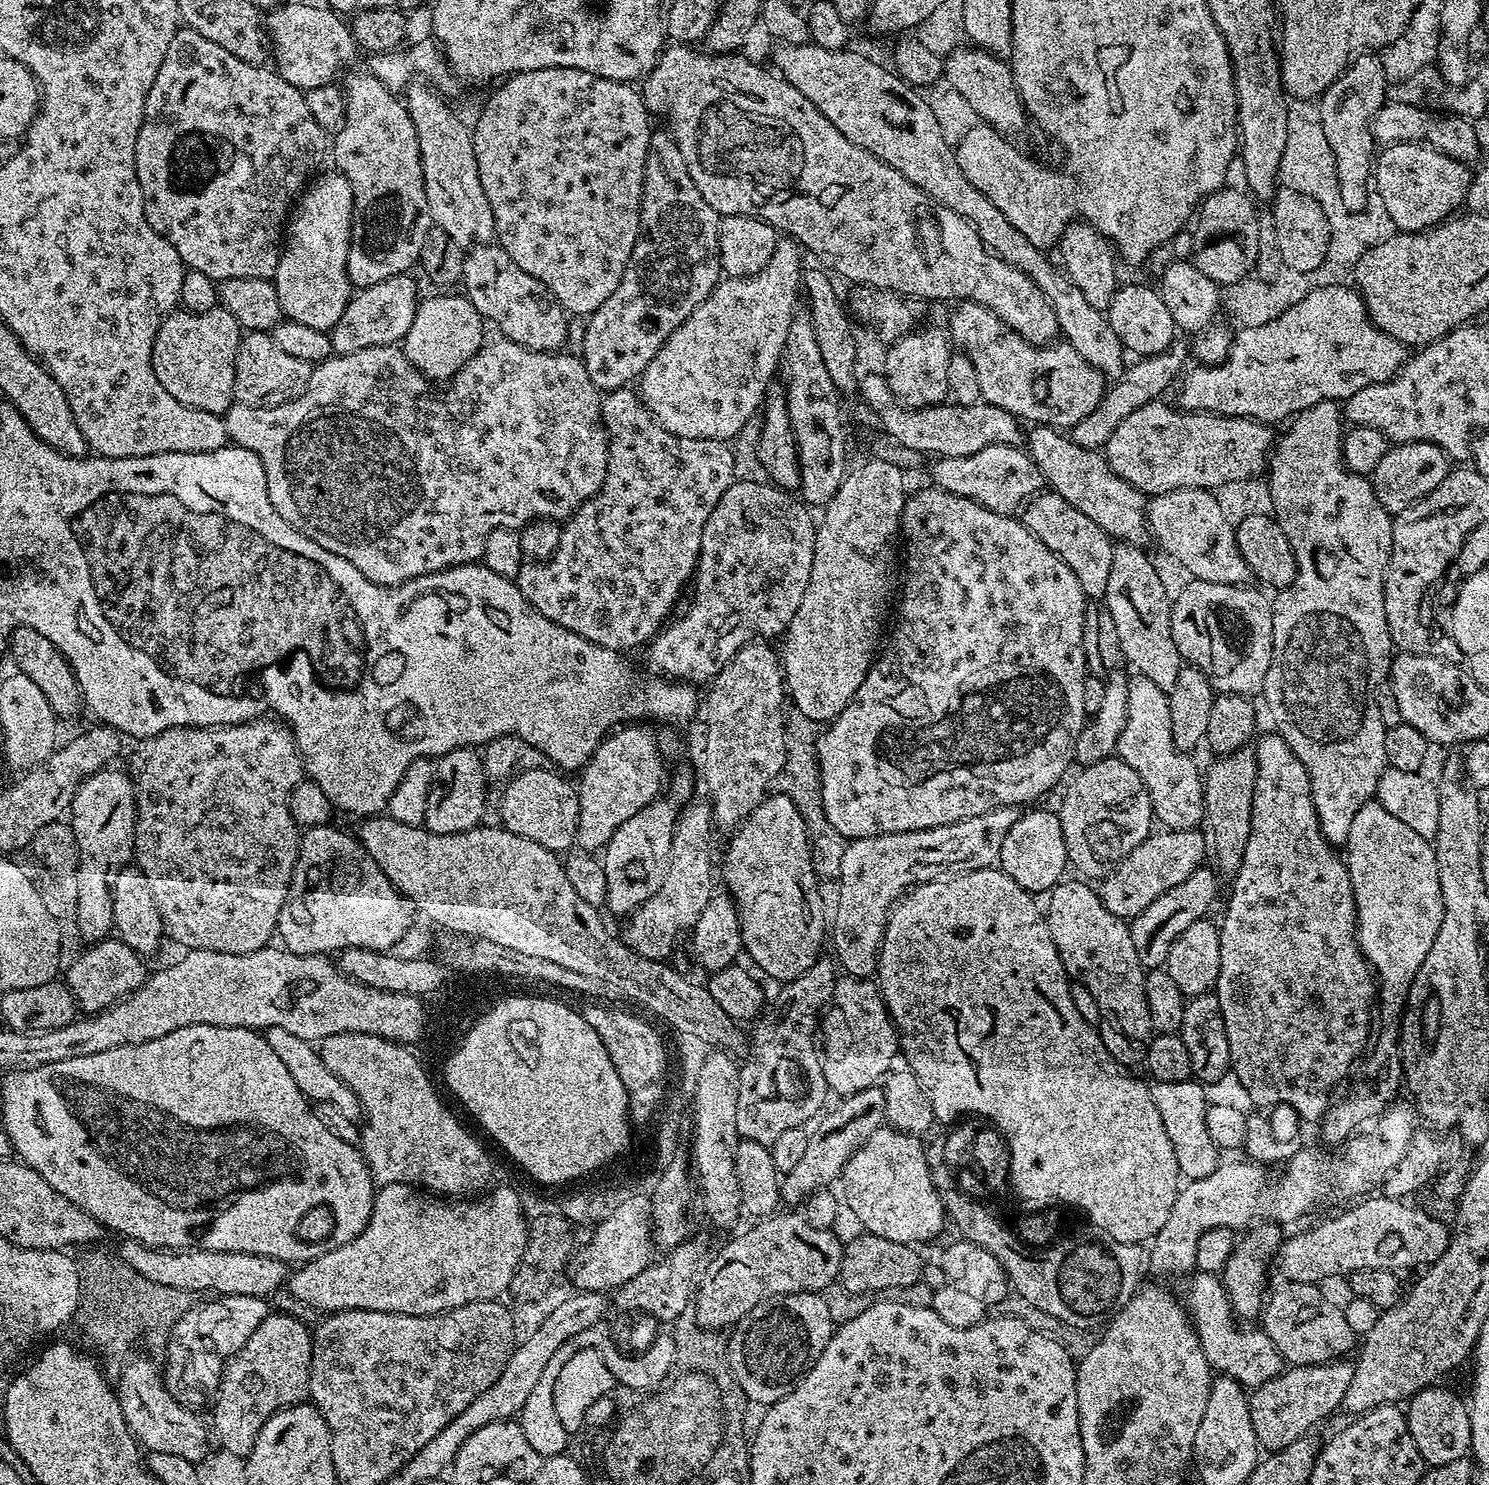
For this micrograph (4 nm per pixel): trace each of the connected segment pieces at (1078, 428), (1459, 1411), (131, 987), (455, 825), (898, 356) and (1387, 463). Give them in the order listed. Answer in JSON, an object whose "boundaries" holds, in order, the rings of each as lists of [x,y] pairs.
{"boundaries":[[[[1175,342],[1168,347],[1167,352],[1133,359],[1133,364],[1131,361],[1124,371],[1111,381],[1110,387],[1098,402],[1098,406],[1094,406],[1091,414],[1079,420],[1070,429],[1070,439],[1083,448],[1103,449],[1104,443],[1108,441],[1110,434],[1118,426],[1118,422],[1122,422],[1122,418],[1126,418],[1126,414],[1134,414],[1134,410],[1138,410],[1138,406],[1146,406],[1151,400],[1161,399],[1165,395],[1163,392],[1171,386],[1172,379],[1176,375],[1178,375],[1177,377],[1181,375],[1180,367],[1183,366],[1184,359],[1187,361],[1189,356],[1189,345]]],[[[1429,1386],[1415,1392],[1406,1404],[1410,1438],[1414,1440],[1414,1446],[1418,1446],[1418,1454],[1422,1454],[1425,1465],[1434,1468],[1446,1466],[1446,1462],[1463,1460],[1470,1452],[1467,1403],[1461,1397],[1459,1400],[1450,1389],[1436,1387],[1440,1386]]],[[[109,938],[95,943],[72,964],[66,983],[74,994],[77,1005],[85,1013],[97,1014],[112,1009],[132,993],[139,991],[150,976],[145,957],[138,955],[126,942],[119,938]]],[[[475,747],[450,750],[434,764],[434,783],[426,802],[426,818],[423,827],[434,834],[458,834],[477,827],[484,816],[484,799],[490,787],[488,776]]],[[[917,326],[906,335],[891,341],[887,348],[882,375],[901,404],[910,408],[925,408],[931,404],[943,404],[949,399],[946,362],[950,362],[953,349],[950,347],[949,333],[945,329],[943,332],[940,328]]],[[[1411,440],[1405,444],[1392,444],[1388,452],[1382,454],[1382,460],[1374,466],[1370,473],[1370,481],[1381,506],[1389,514],[1395,514],[1430,494],[1430,490],[1434,490],[1445,480],[1449,471],[1450,458],[1437,444],[1425,440]]]]}

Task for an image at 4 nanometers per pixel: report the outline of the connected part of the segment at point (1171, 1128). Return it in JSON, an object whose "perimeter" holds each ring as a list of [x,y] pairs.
{"perimeter":[[[1195,1079],[1182,1082],[1158,1082],[1152,1080],[1148,1084],[1150,1098],[1154,1098],[1154,1106],[1158,1110],[1158,1118],[1162,1118],[1162,1127],[1166,1129],[1166,1138],[1170,1138],[1170,1146],[1174,1148],[1174,1158],[1178,1158],[1178,1170],[1185,1181],[1206,1178],[1206,1174],[1214,1174],[1214,1170],[1222,1162],[1221,1149],[1217,1148],[1206,1128],[1205,1085]]]}

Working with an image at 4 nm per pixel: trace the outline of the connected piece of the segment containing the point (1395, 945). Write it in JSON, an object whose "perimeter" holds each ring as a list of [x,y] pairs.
{"perimeter":[[[1369,802],[1361,805],[1359,810],[1354,814],[1354,820],[1350,822],[1350,834],[1346,841],[1346,849],[1348,848],[1348,856],[1346,852],[1346,863],[1348,866],[1348,873],[1350,874],[1350,886],[1352,887],[1352,894],[1354,902],[1356,903],[1356,946],[1360,949],[1364,959],[1368,961],[1368,967],[1374,973],[1375,983],[1378,985],[1378,1024],[1380,1020],[1380,1033],[1375,1033],[1374,1043],[1371,1045],[1370,1051],[1367,1053],[1366,1059],[1363,1061],[1364,1068],[1368,1071],[1368,1076],[1372,1080],[1360,1080],[1352,1088],[1352,1093],[1349,1096],[1344,1096],[1333,1099],[1329,1103],[1328,1108],[1324,1111],[1322,1119],[1319,1121],[1318,1127],[1320,1132],[1324,1135],[1324,1140],[1328,1146],[1340,1146],[1344,1141],[1356,1131],[1357,1127],[1364,1123],[1370,1116],[1376,1116],[1382,1109],[1387,1108],[1392,1103],[1394,1097],[1397,1095],[1396,1088],[1388,1081],[1388,1075],[1391,1074],[1392,1059],[1396,1056],[1396,1039],[1400,1036],[1400,1015],[1404,1012],[1404,1003],[1408,1000],[1408,991],[1412,988],[1412,983],[1416,980],[1416,975],[1421,975],[1426,954],[1430,954],[1430,946],[1434,946],[1434,934],[1438,934],[1438,925],[1442,922],[1442,890],[1438,890],[1438,865],[1434,863],[1434,850],[1431,843],[1426,838],[1422,838],[1422,834],[1414,834],[1414,830],[1410,830],[1410,826],[1406,826],[1406,822],[1401,822],[1398,818],[1394,818],[1394,814],[1390,814],[1390,810],[1386,810],[1378,802]]]}

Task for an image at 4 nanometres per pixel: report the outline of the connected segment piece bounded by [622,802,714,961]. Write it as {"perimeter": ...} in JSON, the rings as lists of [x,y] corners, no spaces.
{"perimeter":[[[708,802],[683,805],[674,826],[674,838],[670,842],[670,862],[662,886],[650,899],[637,904],[635,912],[627,917],[622,939],[630,948],[634,948],[642,958],[651,960],[669,959],[668,955],[676,948],[680,935],[693,929],[702,910],[710,902],[712,887],[712,805]]]}

